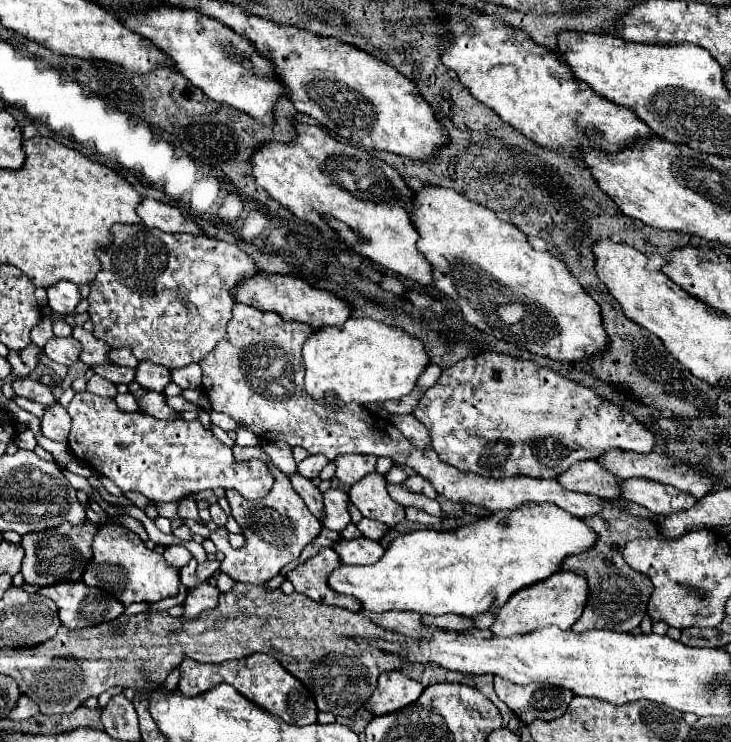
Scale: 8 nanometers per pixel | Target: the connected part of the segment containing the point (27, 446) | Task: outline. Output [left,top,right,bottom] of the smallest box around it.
[16,430,37,451]

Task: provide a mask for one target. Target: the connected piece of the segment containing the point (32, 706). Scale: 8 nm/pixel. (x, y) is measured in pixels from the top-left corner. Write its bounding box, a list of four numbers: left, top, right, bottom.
[10,695,38,721]

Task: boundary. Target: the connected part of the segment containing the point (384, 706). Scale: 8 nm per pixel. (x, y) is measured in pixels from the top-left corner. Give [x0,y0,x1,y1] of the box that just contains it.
[364,671,424,717]

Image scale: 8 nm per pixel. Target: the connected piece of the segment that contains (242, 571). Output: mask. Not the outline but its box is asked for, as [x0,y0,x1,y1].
[210,445,322,585]

